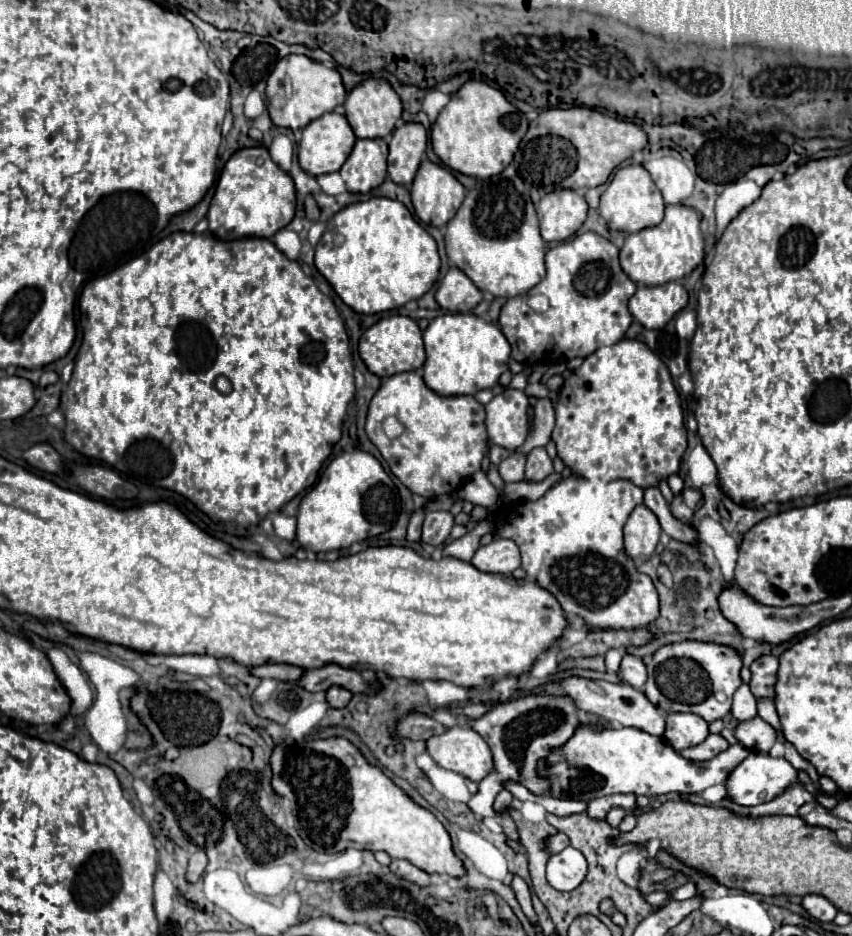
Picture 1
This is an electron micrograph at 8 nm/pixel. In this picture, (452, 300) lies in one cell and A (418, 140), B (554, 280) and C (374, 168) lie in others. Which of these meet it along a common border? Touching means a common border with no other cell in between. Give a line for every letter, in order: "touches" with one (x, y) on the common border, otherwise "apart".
A: apart
B: apart
C: apart

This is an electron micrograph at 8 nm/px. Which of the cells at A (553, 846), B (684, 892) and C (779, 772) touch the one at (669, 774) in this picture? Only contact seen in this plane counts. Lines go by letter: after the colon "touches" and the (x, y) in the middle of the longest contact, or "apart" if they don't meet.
A: apart
B: apart
C: touches (736, 766)

